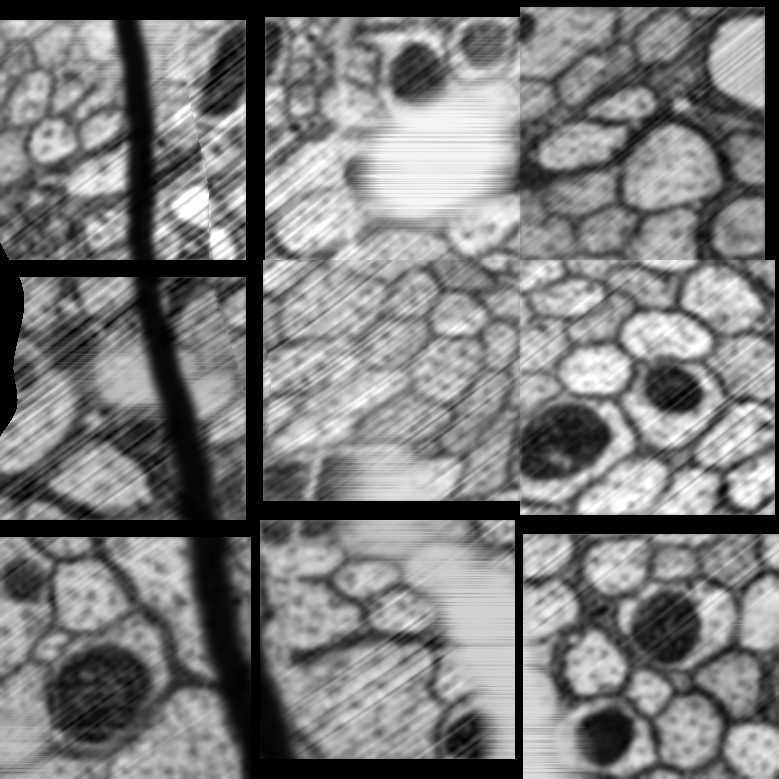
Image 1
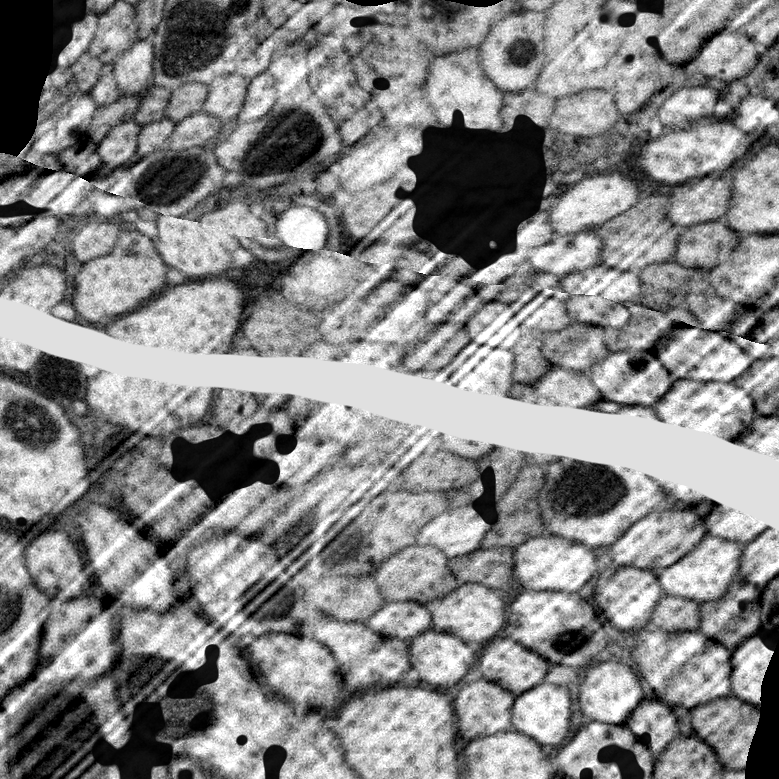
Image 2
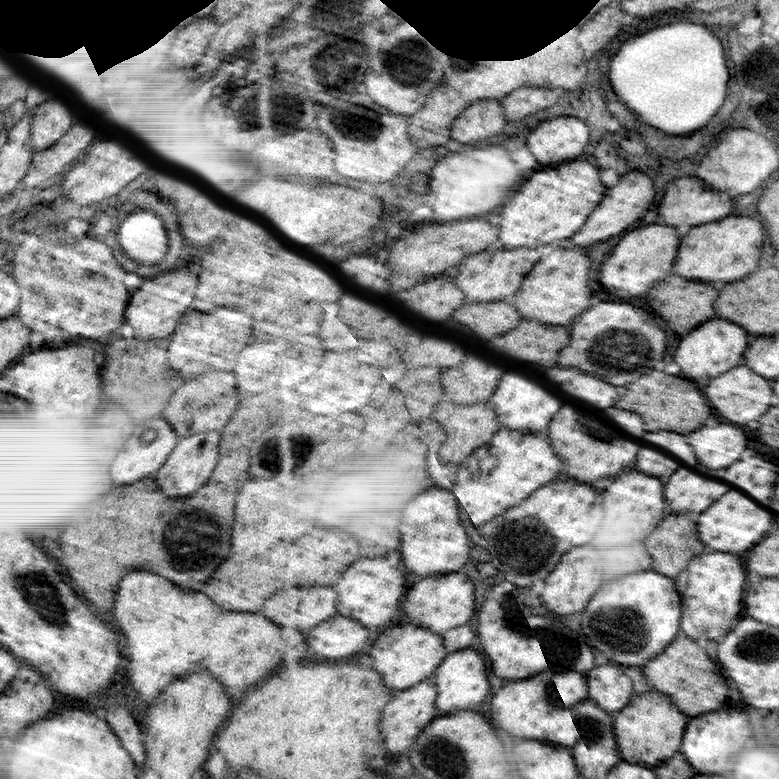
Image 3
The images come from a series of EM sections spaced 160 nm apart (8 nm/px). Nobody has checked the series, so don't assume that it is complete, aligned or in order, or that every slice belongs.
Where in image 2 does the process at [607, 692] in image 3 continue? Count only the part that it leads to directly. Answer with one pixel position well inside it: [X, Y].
[654, 724]

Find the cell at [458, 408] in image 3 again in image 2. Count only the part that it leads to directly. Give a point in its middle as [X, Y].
[561, 391]

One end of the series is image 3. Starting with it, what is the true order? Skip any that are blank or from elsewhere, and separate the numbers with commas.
3, 1, 2

